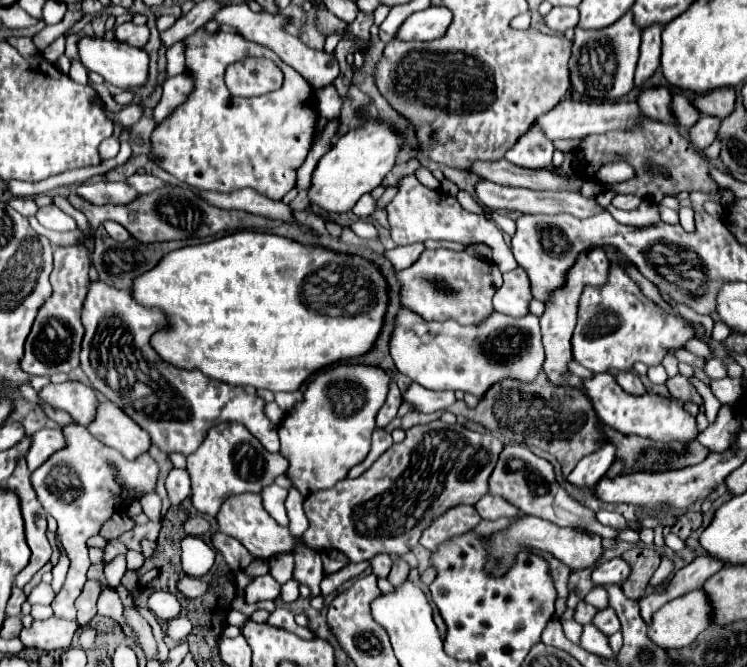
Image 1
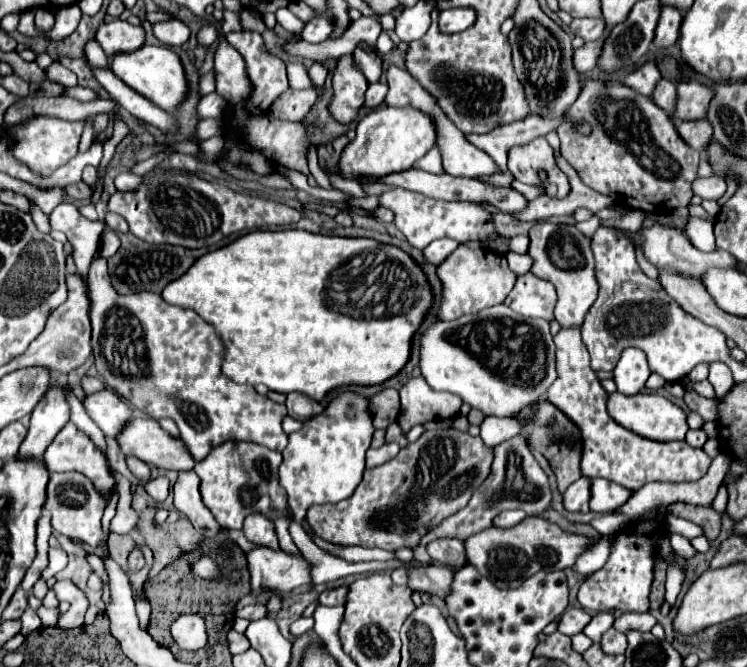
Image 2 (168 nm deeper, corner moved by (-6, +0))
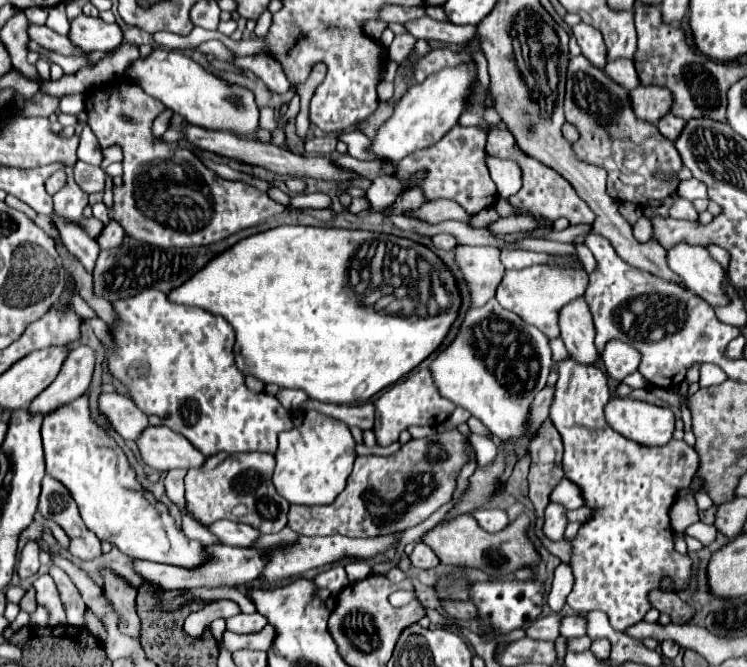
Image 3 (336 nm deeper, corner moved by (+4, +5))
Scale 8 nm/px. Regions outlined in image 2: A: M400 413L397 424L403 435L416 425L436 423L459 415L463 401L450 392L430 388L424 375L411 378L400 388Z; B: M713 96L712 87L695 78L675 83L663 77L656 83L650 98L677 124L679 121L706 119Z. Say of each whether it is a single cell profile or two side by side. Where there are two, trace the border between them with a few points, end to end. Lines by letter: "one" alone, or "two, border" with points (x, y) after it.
A: one
B: two, border (677, 83), (674, 100), (671, 116)

